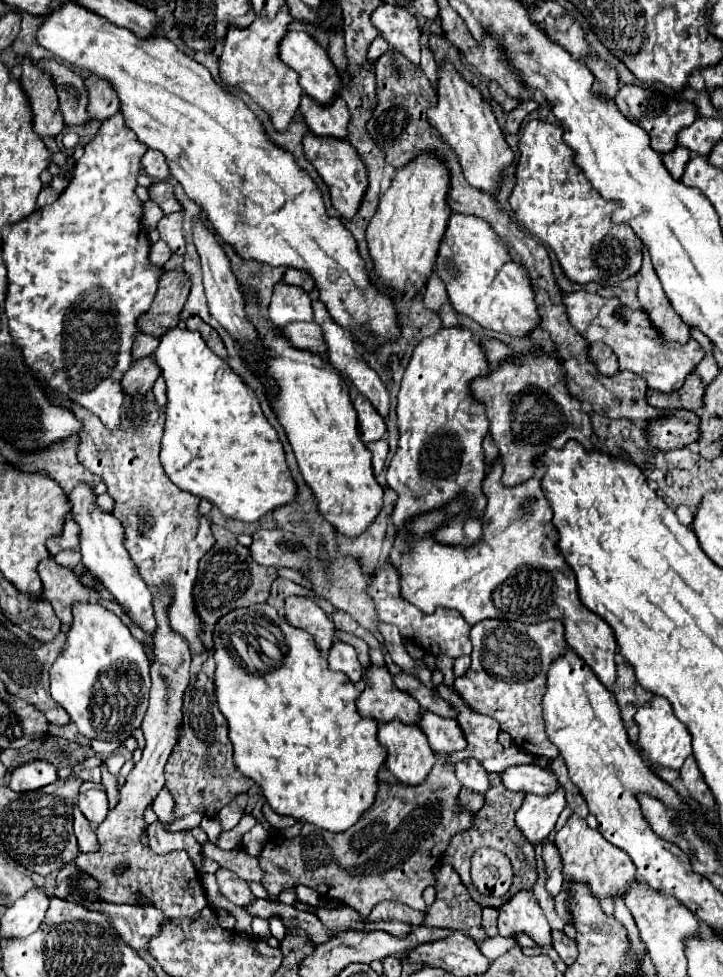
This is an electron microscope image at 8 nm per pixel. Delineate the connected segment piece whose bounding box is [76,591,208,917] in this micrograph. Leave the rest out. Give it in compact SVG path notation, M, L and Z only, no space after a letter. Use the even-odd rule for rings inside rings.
M152 591L154 595L154 615L156 615L156 623L158 623L158 631L156 631L156 659L160 659L160 667L164 667L164 673L168 675L168 679L160 679L160 667L152 667L150 675L152 675L152 689L150 689L150 707L144 715L144 737L146 737L146 747L144 747L144 755L142 759L134 765L134 769L130 771L130 775L126 777L124 787L120 789L120 801L114 809L110 809L108 817L98 825L96 835L98 835L98 843L100 849L94 853L82 853L76 857L76 867L80 867L82 873L90 875L92 879L98 881L98 889L96 895L104 901L110 903L132 903L132 905L140 905L142 899L136 895L140 893L142 897L146 897L148 903L152 903L154 907L158 907L164 915L168 917L184 917L184 915L194 915L196 911L200 911L200 907L208 905L208 897L206 891L202 887L202 879L198 875L198 869L194 867L194 861L190 859L188 851L174 851L168 855L154 855L150 851L150 847L144 847L140 841L140 833L142 829L146 829L146 821L144 821L144 809L148 803L152 803L152 799L160 793L160 789L164 787L164 763L168 761L174 745L176 745L176 729L178 723L182 721L182 697L184 691L188 687L188 669L190 669L190 655L188 655L188 647L184 647L184 639L180 639L180 635L172 635L172 629L168 627L168 617L164 615L164 599L160 599L160 595L156 595L156 591ZM120 865L126 865L126 871L116 873L116 869Z

